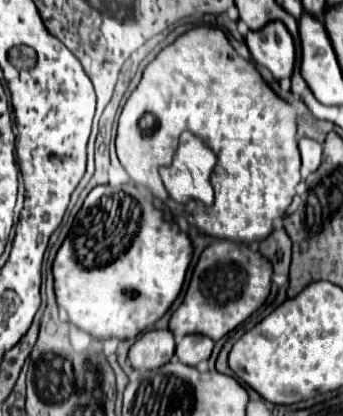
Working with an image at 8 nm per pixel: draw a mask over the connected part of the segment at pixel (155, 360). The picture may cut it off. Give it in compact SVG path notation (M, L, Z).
M150 329L130 347L130 363L134 369L158 369L174 355L174 337L170 329Z

